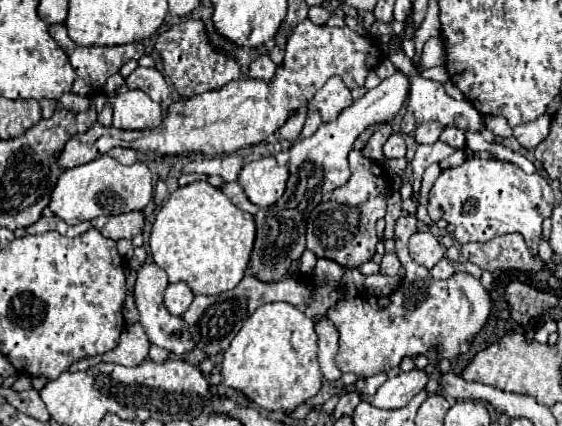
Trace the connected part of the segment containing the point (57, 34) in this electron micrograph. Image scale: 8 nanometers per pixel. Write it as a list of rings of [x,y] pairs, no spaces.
[[[52,24],[52,26],[50,26],[50,36],[52,36],[52,38],[56,40],[56,44],[68,54],[70,64],[74,66],[76,76],[78,76],[78,80],[74,82],[72,92],[74,92],[74,94],[80,94],[80,96],[98,96],[98,94],[102,94],[102,88],[104,88],[108,76],[116,74],[128,60],[132,60],[132,58],[138,60],[138,58],[144,56],[144,46],[142,46],[142,42],[132,42],[132,44],[124,44],[124,46],[92,46],[92,48],[76,46],[76,44],[68,38],[64,24]]]

